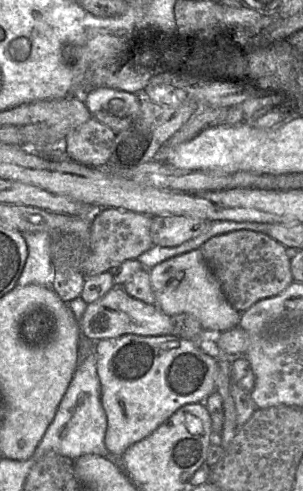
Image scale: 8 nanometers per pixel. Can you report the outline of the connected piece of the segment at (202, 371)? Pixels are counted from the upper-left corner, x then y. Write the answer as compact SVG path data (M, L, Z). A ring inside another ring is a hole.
M127 334L95 342L97 374L101 386L101 404L107 417L104 443L107 450L121 457L133 444L148 437L180 407L203 403L215 392L217 359L204 353L193 341L176 335L139 336Z

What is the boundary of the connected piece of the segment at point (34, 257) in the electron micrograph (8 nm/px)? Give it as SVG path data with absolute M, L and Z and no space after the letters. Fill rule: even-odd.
M46 232L22 233L28 256L16 287L41 285L51 287L53 282L53 235Z

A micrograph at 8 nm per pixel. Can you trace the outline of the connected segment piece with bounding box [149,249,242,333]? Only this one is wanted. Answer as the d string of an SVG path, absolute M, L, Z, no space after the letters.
M200 249L170 258L149 270L157 306L169 315L187 314L194 317L209 333L221 333L239 326L240 315L226 299L221 285L205 261Z

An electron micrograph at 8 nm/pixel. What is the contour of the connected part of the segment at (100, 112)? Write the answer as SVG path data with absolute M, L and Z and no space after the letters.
M97 88L88 93L85 105L94 118L119 133L131 127L139 117L141 98L138 93Z

